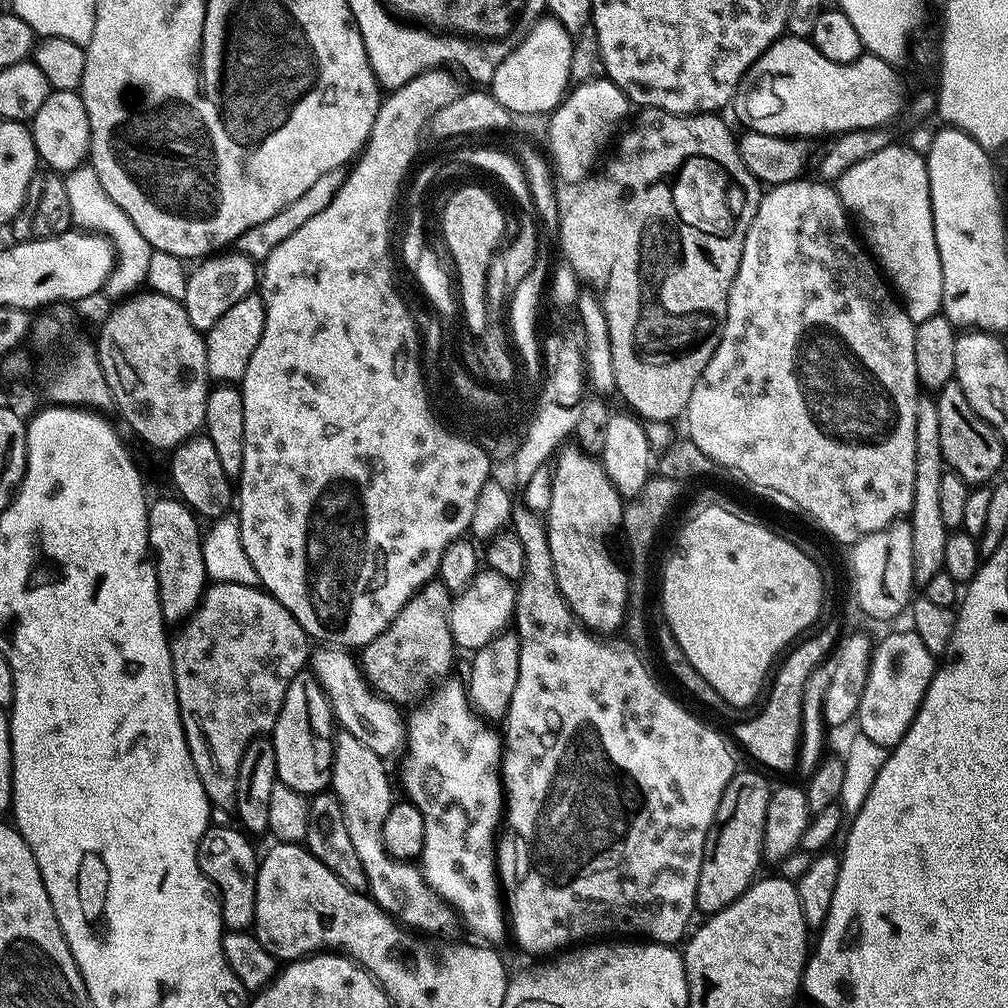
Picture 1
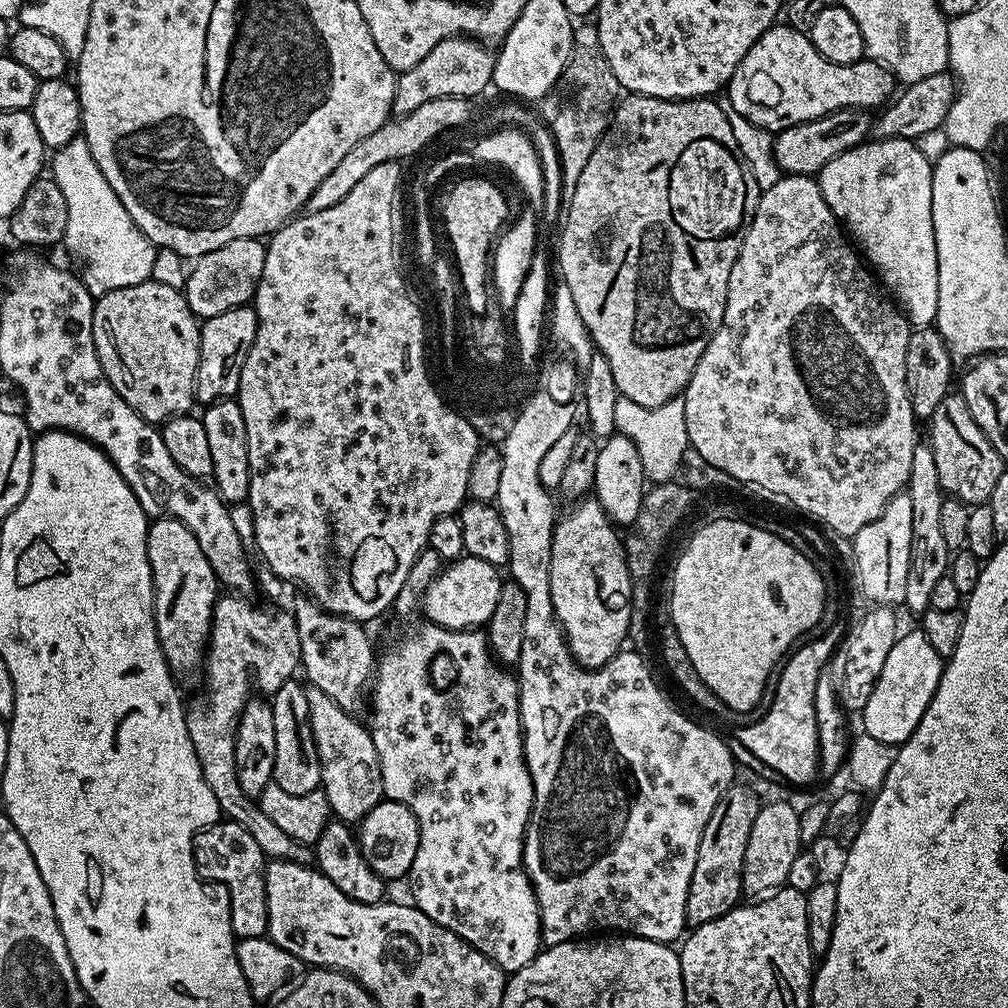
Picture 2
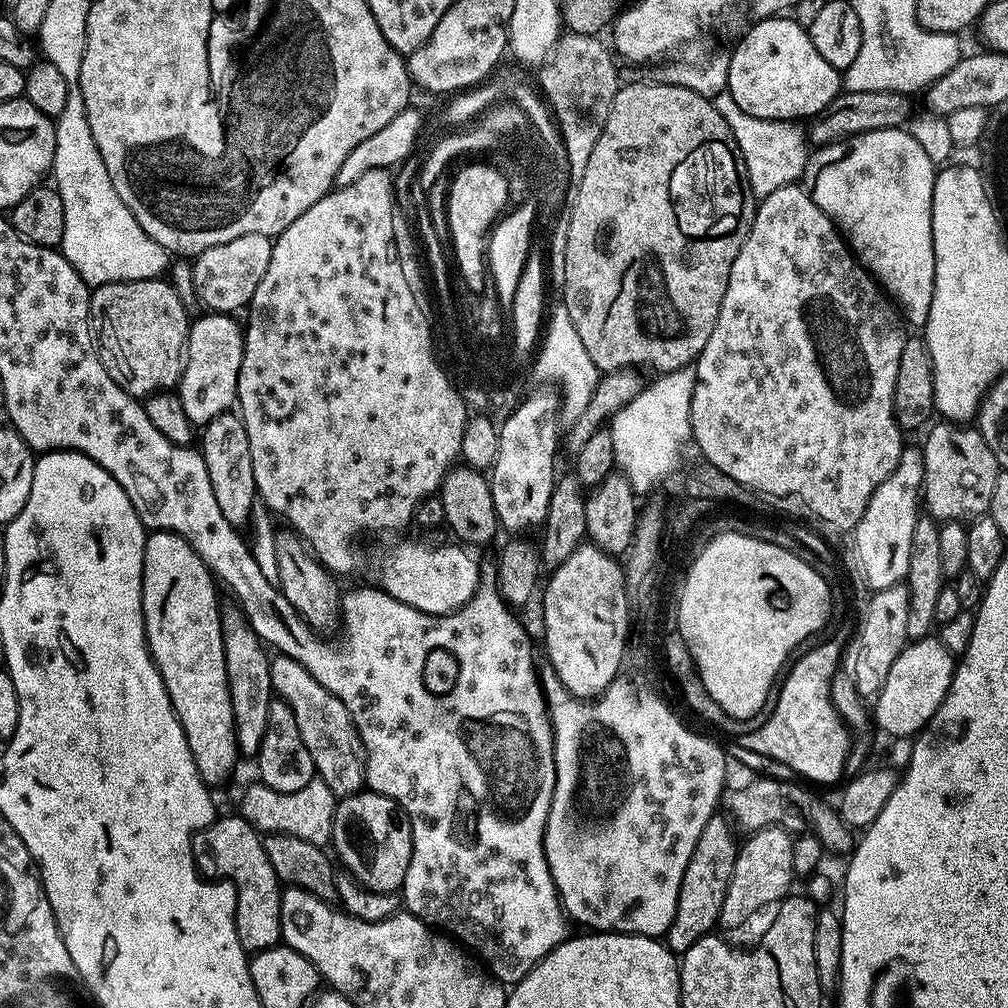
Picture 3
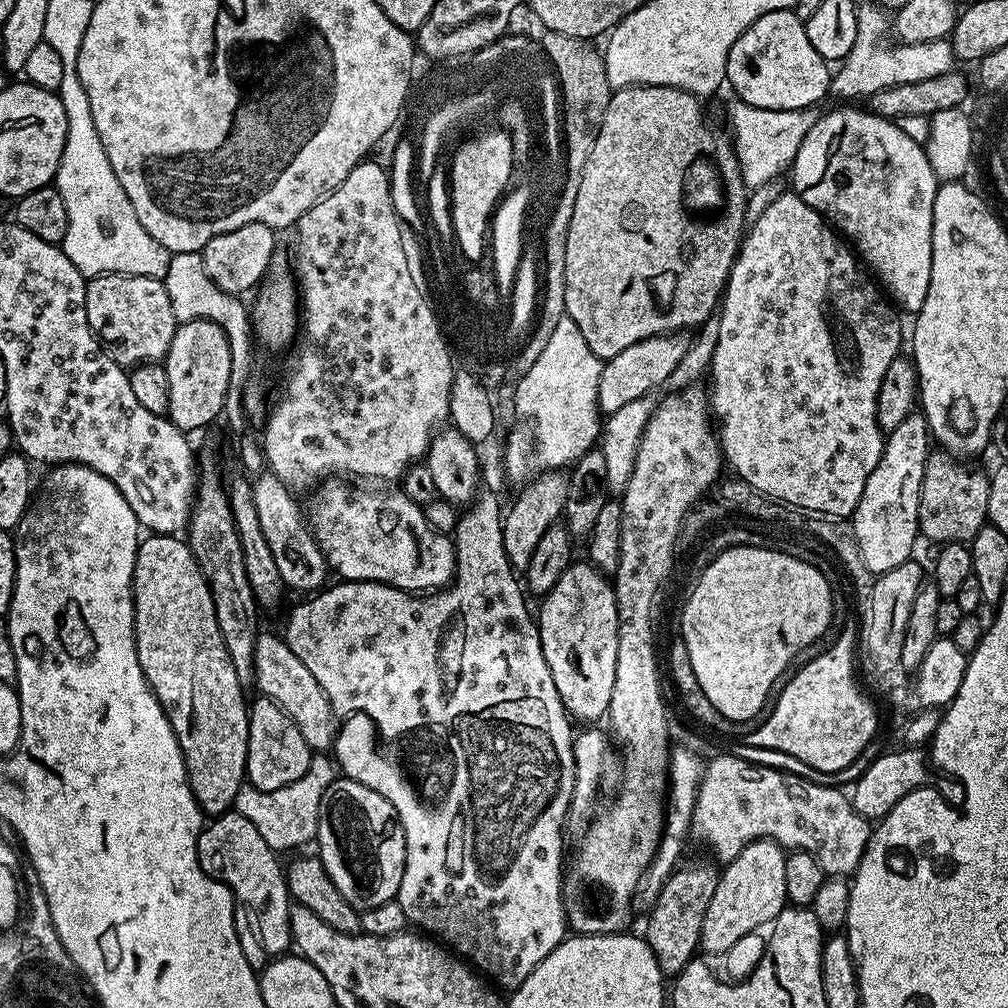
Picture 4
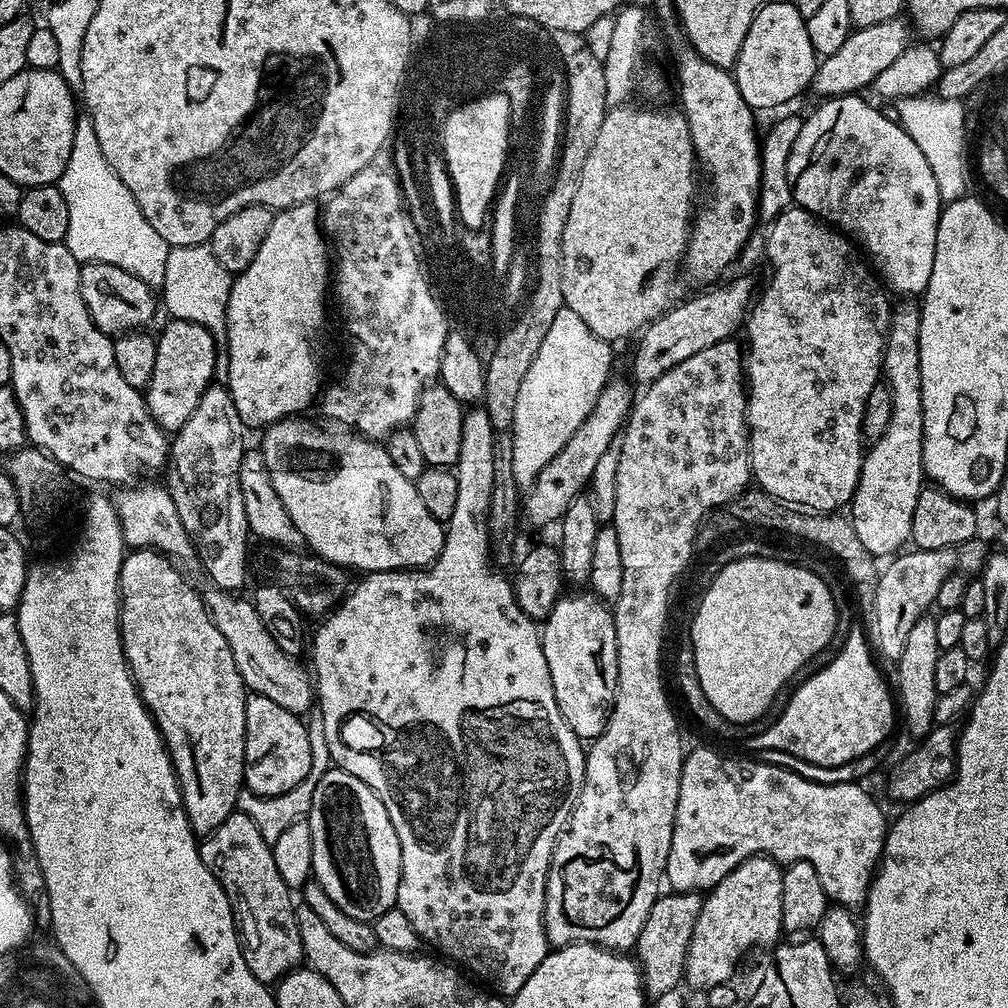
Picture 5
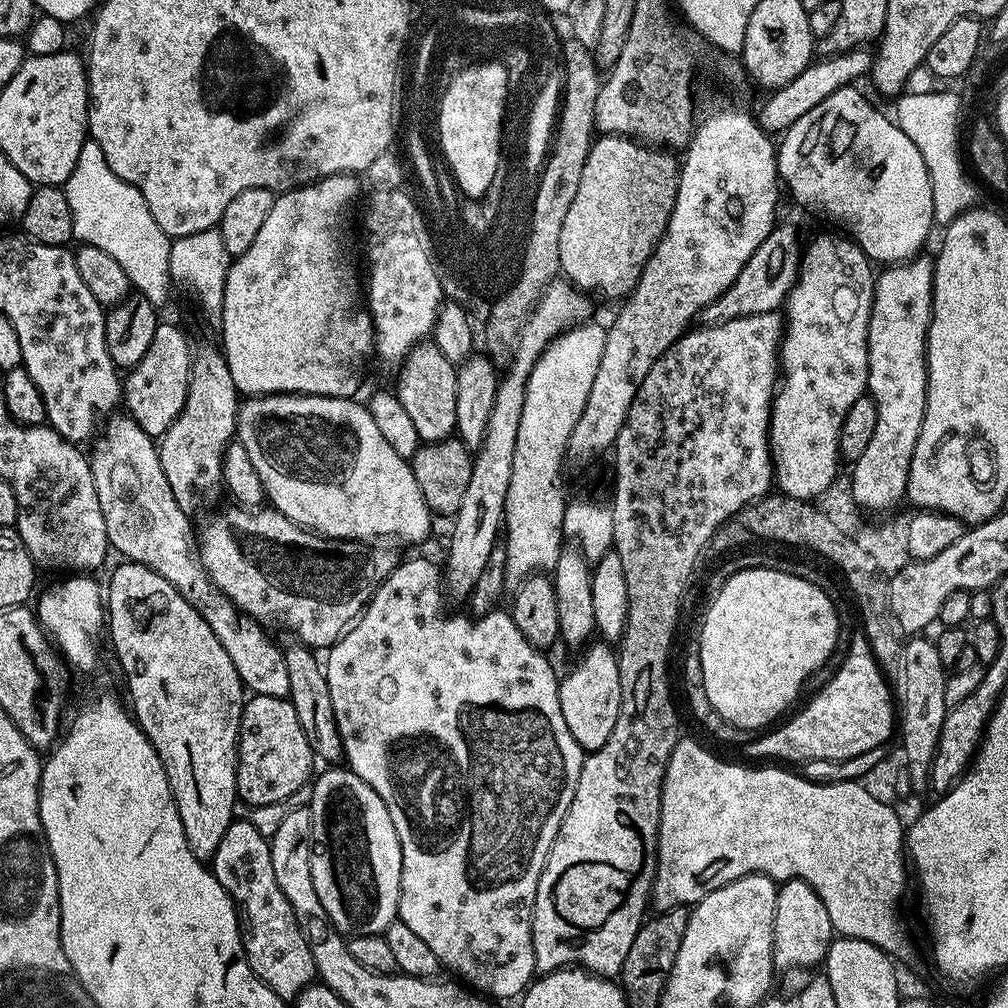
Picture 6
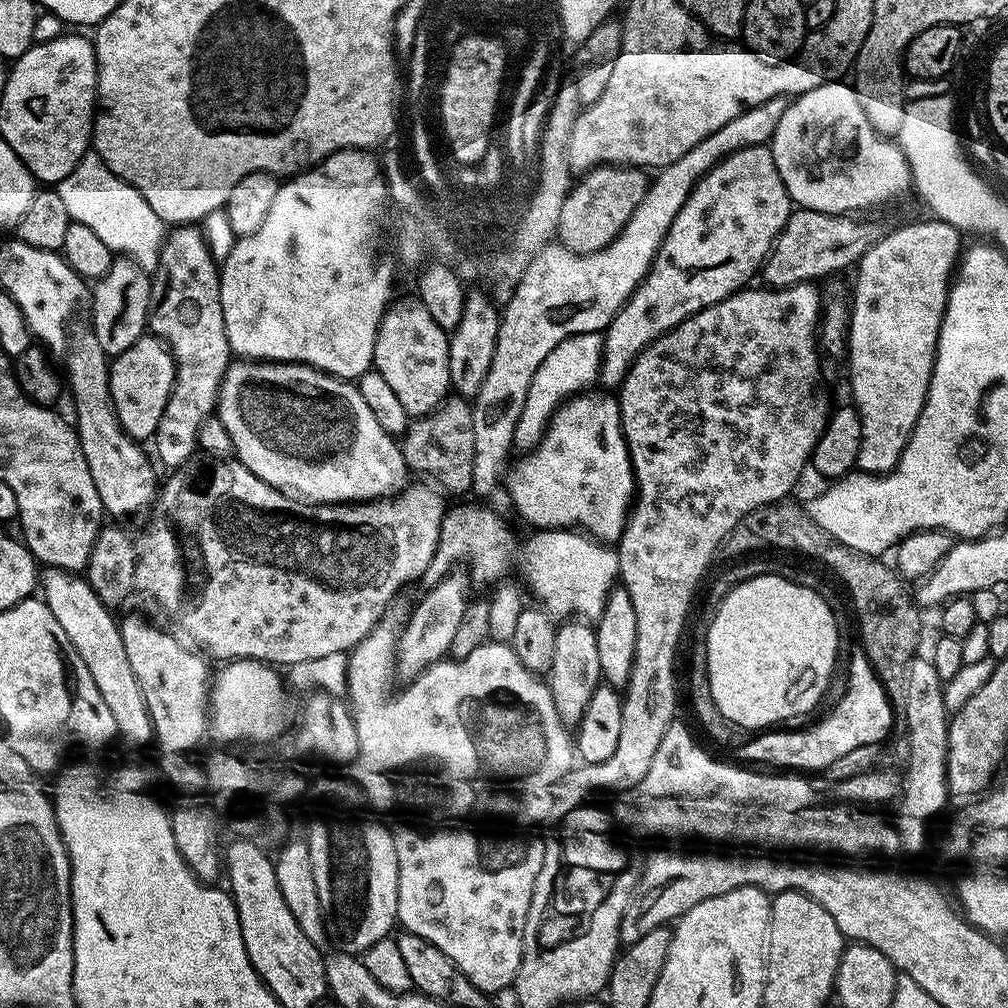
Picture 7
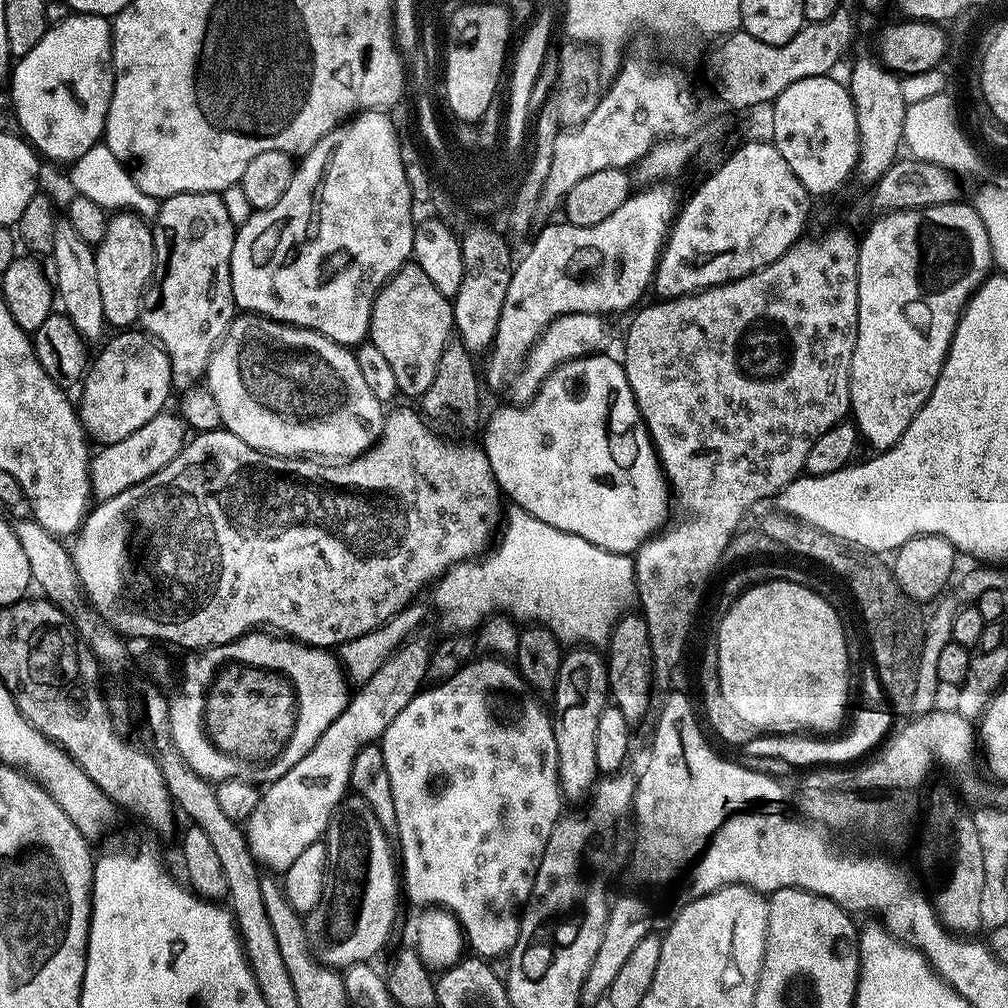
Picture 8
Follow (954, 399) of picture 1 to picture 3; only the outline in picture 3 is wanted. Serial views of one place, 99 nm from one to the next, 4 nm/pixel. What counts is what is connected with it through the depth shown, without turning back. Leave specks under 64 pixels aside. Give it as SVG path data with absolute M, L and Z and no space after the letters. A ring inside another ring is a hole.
M964 422L939 423L933 423L927 429L928 437L925 438L924 444L922 443L924 454L923 507L927 515L937 522L978 520L987 513L990 506L990 497L994 494L994 482L1002 471L1000 464L994 458L990 446L986 446L980 431L975 427Z

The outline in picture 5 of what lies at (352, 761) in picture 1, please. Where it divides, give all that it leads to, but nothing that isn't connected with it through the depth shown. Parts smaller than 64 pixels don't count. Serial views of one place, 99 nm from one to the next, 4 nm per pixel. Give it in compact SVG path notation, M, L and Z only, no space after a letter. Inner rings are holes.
M215 586L209 587L209 589L209 592L203 593L204 606L212 616L214 626L218 626L222 638L226 638L226 646L230 646L230 654L234 654L234 666L238 666L238 674L242 674L245 689L249 693L257 692L272 699L273 702L278 702L278 706L290 710L298 717L311 713L314 708L313 677L309 675L306 668L306 673L304 673L303 666L299 664L301 661L297 657L286 654L282 650L282 646L278 646L278 642L274 642L274 638L270 638L266 626L262 626L262 618L258 618L258 610L253 606L251 599L239 600L239 595Z

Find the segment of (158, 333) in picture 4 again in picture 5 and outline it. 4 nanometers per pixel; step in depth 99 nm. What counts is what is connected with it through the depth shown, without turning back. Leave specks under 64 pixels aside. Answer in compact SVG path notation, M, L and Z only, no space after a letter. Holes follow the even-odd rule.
M106 262L81 263L80 289L82 302L86 302L86 310L94 326L113 338L119 338L125 332L147 329L147 324L156 316L156 306L158 310L157 293L146 286L142 278Z

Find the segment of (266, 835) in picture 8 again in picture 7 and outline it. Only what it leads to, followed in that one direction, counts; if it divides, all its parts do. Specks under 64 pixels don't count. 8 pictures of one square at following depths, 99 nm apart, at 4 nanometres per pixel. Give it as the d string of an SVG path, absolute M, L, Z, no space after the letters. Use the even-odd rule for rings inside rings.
M460 566L445 571L443 578L435 581L431 587L417 602L410 620L405 621L396 643L396 676L404 679L404 682L415 680L430 665L437 664L451 653L458 622L462 622L462 614L466 614L474 596L471 575Z

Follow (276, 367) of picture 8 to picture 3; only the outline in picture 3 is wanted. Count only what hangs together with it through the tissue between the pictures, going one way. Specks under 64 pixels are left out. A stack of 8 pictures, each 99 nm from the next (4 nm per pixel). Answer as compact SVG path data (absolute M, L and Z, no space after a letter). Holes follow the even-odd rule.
M404 540L385 554L380 564L379 587L398 602L414 606L414 610L422 610L426 614L444 616L447 612L456 612L470 602L482 575L482 568L476 565L475 558L468 552L471 551L452 542L423 544L420 540Z

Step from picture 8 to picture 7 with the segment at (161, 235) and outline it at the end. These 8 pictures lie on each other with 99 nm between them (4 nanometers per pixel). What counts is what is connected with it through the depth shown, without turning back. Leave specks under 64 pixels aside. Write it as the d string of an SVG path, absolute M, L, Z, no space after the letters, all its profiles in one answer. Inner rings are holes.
M176 226L165 235L164 244L160 247L160 266L156 269L152 276L152 305L148 311L148 328L151 335L164 341L169 352L172 353L172 359L176 362L176 381L172 387L172 396L166 402L166 410L162 410L162 418L158 422L158 430L154 437L154 445L156 444L155 455L160 455L159 463L165 464L168 470L180 470L184 465L193 459L192 451L197 451L198 441L200 438L200 428L207 422L209 416L217 411L220 403L220 387L224 381L224 375L228 369L230 361L233 359L234 353L230 342L226 338L226 326L222 318L222 294L220 293L220 268L218 261L212 256L211 250L208 248L208 243L205 240L205 233L198 230L196 226Z

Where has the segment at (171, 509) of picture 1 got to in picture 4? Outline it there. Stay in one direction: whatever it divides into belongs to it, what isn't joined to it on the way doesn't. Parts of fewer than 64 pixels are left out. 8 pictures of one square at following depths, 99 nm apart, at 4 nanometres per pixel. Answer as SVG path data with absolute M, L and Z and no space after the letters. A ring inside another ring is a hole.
M148 534L141 539L134 562L132 597L136 611L136 649L142 674L164 707L166 718L178 738L188 771L188 785L200 804L200 811L212 818L221 816L233 807L235 796L246 782L250 704L247 699L244 701L245 685L234 670L234 662L230 662L230 654L218 630L210 586L191 548L179 535Z

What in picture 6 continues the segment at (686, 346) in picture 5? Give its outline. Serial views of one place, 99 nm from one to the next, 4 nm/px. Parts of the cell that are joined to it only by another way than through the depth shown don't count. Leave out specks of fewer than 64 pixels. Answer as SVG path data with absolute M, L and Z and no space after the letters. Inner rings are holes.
M777 223L772 233L750 254L750 262L742 266L742 274L721 294L716 303L702 313L704 324L718 324L722 320L733 320L739 316L753 316L777 311L787 301L792 287L800 276L802 240L792 224Z

